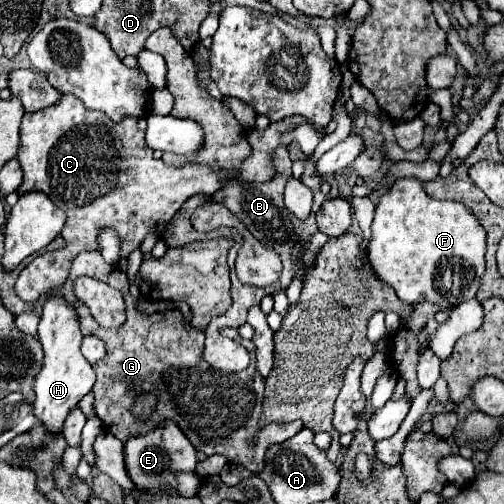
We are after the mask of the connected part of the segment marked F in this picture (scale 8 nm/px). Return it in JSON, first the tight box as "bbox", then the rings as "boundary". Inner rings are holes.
{"bbox":[369,179,485,309],"boundary":[[[397,179],[393,187],[379,199],[373,219],[373,237],[369,241],[369,263],[381,281],[391,285],[405,303],[431,301],[441,309],[451,309],[475,297],[479,279],[485,271],[485,233],[473,213],[457,201],[437,201],[427,197],[419,179]]]}

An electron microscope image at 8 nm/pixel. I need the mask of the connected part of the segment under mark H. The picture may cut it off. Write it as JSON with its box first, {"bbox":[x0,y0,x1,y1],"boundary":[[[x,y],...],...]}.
{"bbox":[33,297,95,435],"boundary":[[[51,297],[45,307],[39,321],[39,339],[45,351],[43,367],[39,375],[35,377],[35,403],[33,413],[39,417],[39,421],[45,425],[45,429],[51,435],[59,435],[63,429],[63,421],[67,413],[93,389],[95,385],[95,371],[87,363],[87,359],[81,355],[81,331],[75,311],[65,303],[61,297]]]}

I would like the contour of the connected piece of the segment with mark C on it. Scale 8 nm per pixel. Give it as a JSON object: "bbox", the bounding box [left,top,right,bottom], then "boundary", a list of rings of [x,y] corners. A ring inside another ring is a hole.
{"bbox":[15,95,227,303],"boundary":[[[63,95],[63,101],[51,109],[23,115],[17,161],[23,169],[23,183],[17,193],[23,195],[29,191],[41,191],[67,215],[65,227],[59,233],[65,239],[65,247],[49,255],[35,257],[31,271],[27,265],[15,283],[15,293],[27,303],[35,303],[39,297],[61,287],[69,275],[75,255],[81,251],[99,251],[97,235],[103,227],[109,227],[117,233],[121,241],[121,257],[127,257],[143,243],[147,233],[161,235],[167,221],[179,211],[186,199],[193,195],[212,196],[227,181],[227,173],[221,169],[207,169],[203,165],[185,165],[181,169],[167,167],[161,159],[151,155],[151,149],[145,143],[145,131],[137,127],[137,117],[123,117],[123,121],[115,123],[105,113],[85,109],[83,101],[73,95]]]}

